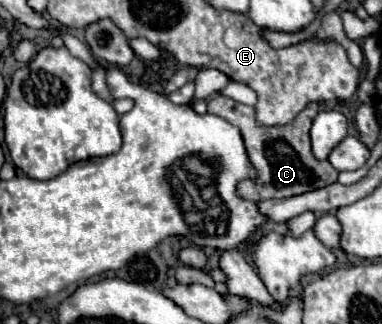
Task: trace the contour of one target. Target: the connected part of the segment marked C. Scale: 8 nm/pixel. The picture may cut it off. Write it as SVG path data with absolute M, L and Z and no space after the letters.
M215 95L213 99L207 101L207 111L223 117L231 125L237 125L245 149L249 155L249 161L253 169L257 171L255 179L243 179L237 183L237 195L241 199L249 201L263 201L263 199L285 199L293 195L301 195L325 185L331 185L337 181L337 171L331 167L329 161L319 161L315 159L311 151L311 139L309 139L309 129L315 119L315 113L319 111L317 103L309 103L297 117L291 121L287 127L259 127L255 123L255 111L249 105L237 103L231 97L225 95Z

